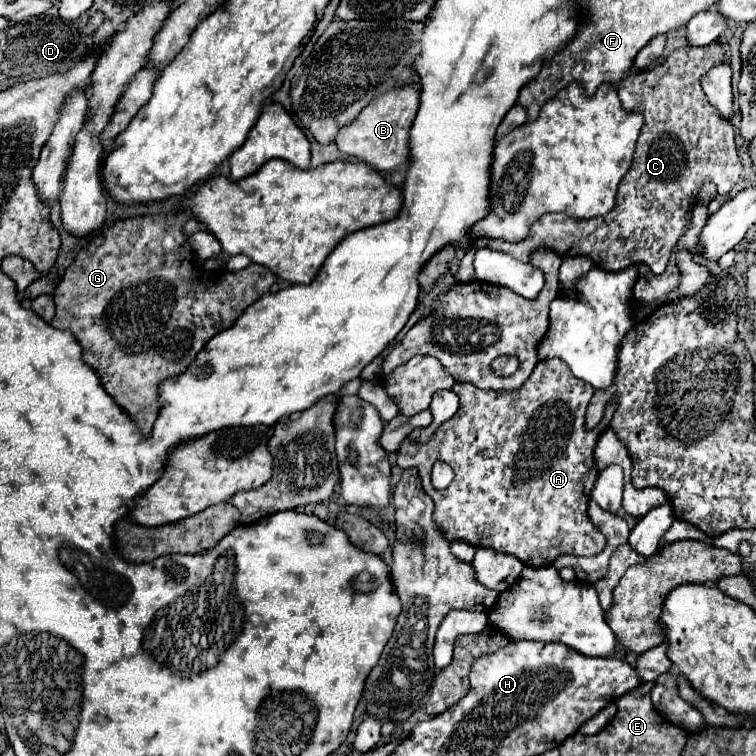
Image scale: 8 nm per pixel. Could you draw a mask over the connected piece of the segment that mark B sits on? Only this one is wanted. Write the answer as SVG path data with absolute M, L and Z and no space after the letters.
M412 86L394 88L374 98L352 122L342 126L336 136L336 146L342 154L370 164L374 170L394 170L404 164L410 156L410 128L418 112L420 94Z

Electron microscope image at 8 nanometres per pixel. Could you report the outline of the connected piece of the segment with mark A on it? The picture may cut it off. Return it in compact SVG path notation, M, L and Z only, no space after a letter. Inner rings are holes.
M548 358L536 364L530 378L518 390L480 390L458 382L452 386L452 392L460 398L460 408L438 428L436 436L428 444L404 440L398 450L398 464L402 468L418 468L422 488L436 504L434 522L444 538L448 542L464 540L472 546L488 546L536 568L550 566L562 554L594 556L602 552L606 540L590 522L586 508L598 476L592 456L594 446L614 414L604 414L594 430L586 428L586 406L594 388L578 380L560 358ZM436 460L444 460L454 470L454 480L444 490L436 490L430 482L430 470Z

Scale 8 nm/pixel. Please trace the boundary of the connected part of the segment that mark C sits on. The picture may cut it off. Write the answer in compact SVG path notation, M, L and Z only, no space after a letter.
M714 40L714 42L708 44L706 48L678 48L678 50L674 50L662 64L658 64L658 66L654 66L654 68L644 68L644 70L638 70L638 72L630 72L630 74L620 82L620 86L618 86L618 96L620 96L620 100L622 100L624 110L628 110L628 112L630 112L630 110L632 110L632 112L634 112L634 110L636 110L636 112L642 112L642 116L644 116L644 126L642 126L640 136L638 136L638 142L636 142L636 152L634 152L632 168L628 170L628 174L626 174L626 176L622 178L622 182L620 182L620 188L618 188L618 194L616 194L616 208L614 208L612 212L608 212L606 216L590 218L590 220L574 220L574 218L570 218L570 216L566 216L566 214L546 214L546 216L542 216L538 222L532 224L530 236L528 236L526 240L522 240L522 242L518 242L518 244L488 242L488 246L494 248L494 250L504 250L506 254L510 254L510 256L514 256L516 260L522 260L522 262L528 262L530 256L532 256L536 250L548 248L548 250L554 250L554 252L556 252L558 256L562 256L562 258L566 258L566 256L588 256L588 258L594 260L594 264L596 264L598 268L602 268L602 270L612 270L612 272L616 272L616 270L624 270L624 268L628 268L628 266L632 266L632 264L648 264L654 274L662 274L664 268L666 268L666 264L668 264L668 258L670 258L674 246L678 244L678 240L680 240L680 236L686 232L686 228L690 226L692 210L694 210L694 206L696 206L700 188L702 188L706 182L714 182L720 194L728 194L728 192L732 190L732 186L740 180L742 162L740 162L738 150L736 150L734 128L732 128L732 124L730 124L728 120L722 120L722 118L714 112L714 108L712 108L710 102L706 100L706 94L702 92L702 84L700 84L700 78L702 78L710 68L714 68L714 66L718 66L718 64L722 64L722 62L724 62L724 46L722 46L720 40Z

